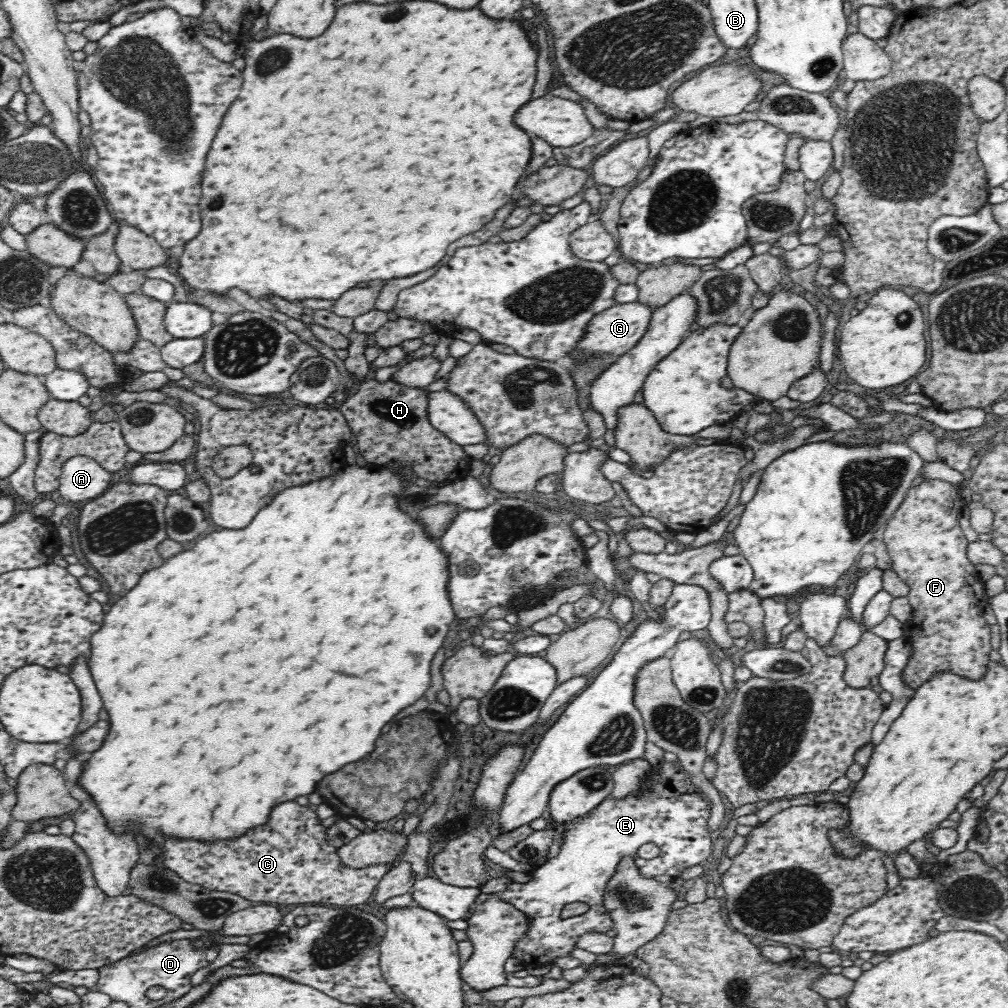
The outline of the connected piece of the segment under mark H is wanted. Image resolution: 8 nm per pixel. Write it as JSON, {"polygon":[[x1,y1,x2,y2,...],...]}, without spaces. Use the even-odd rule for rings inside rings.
{"polygon":[[375,377,364,378,354,385,348,399,340,402,339,410,356,435,358,448,368,464,410,467,416,476,443,487,467,477,473,460,462,446,430,425,429,394,427,387,408,388,393,378,383,383]]}

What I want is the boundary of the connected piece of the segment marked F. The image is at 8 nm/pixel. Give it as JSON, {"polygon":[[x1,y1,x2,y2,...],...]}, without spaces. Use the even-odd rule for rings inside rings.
{"polygon":[[940,480,925,481,910,487,884,530,883,541,892,561,890,569,909,586,907,597,913,608,913,615,903,629,903,638,911,644,910,658,903,668,904,685,908,691,915,691,939,673,954,673,966,679,980,680,989,668,992,634,990,625,984,619,984,607,989,604,989,598,985,582,967,556,969,542,958,521,964,507,965,501,955,484]]}

